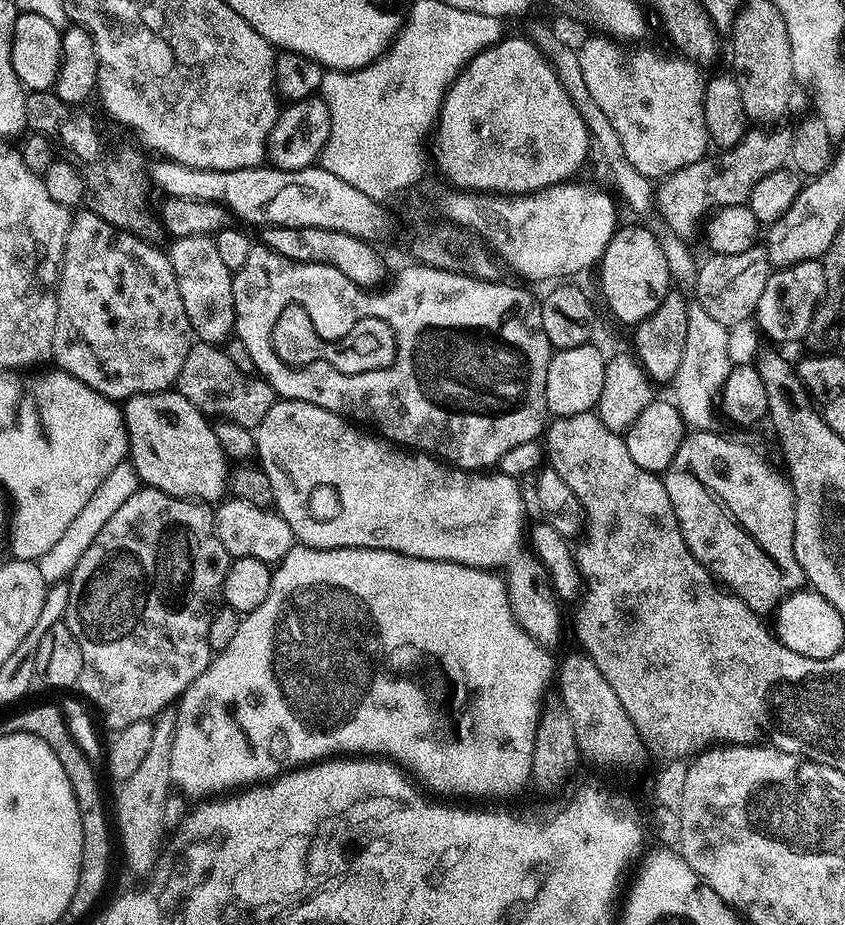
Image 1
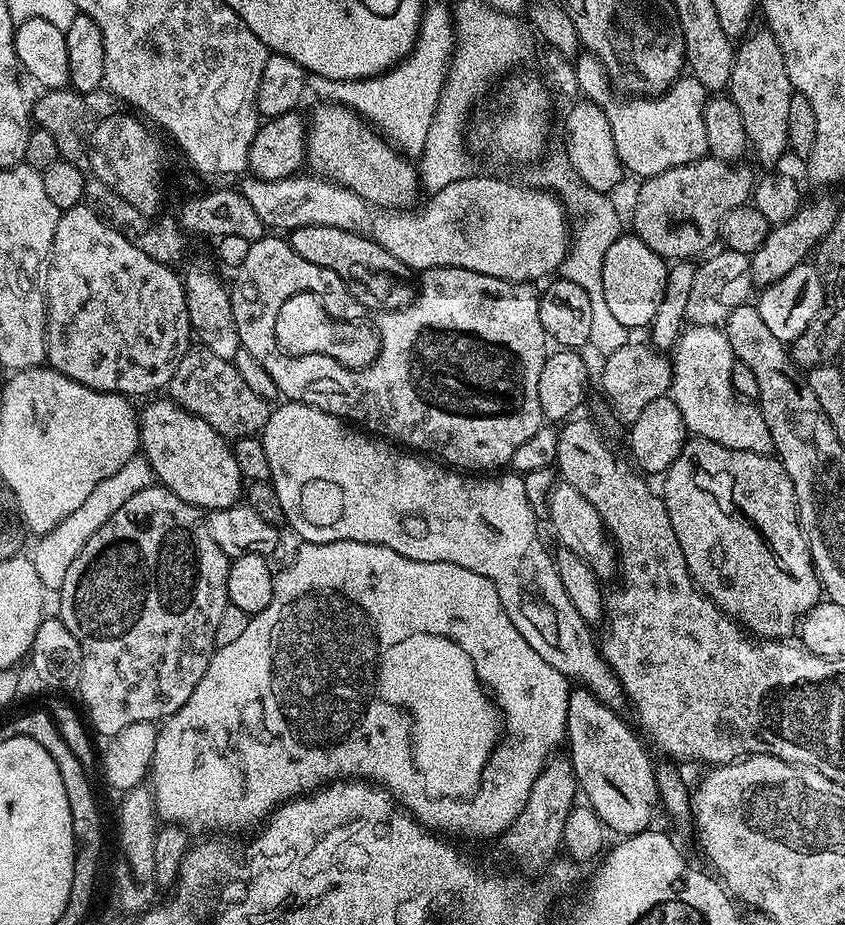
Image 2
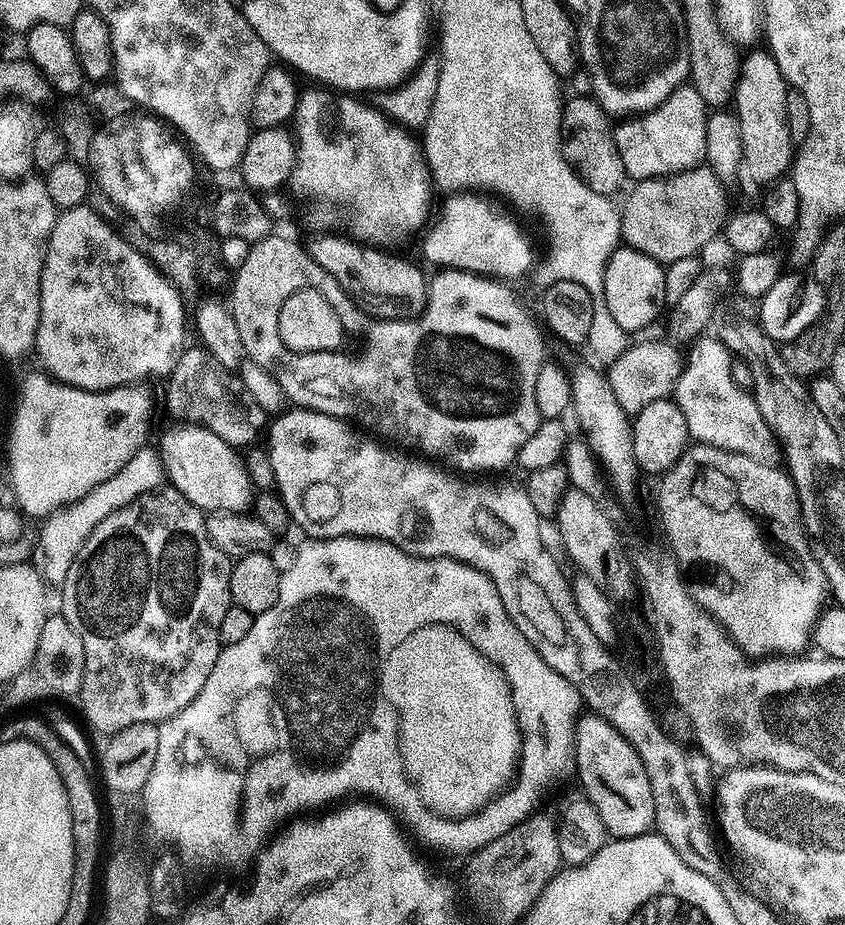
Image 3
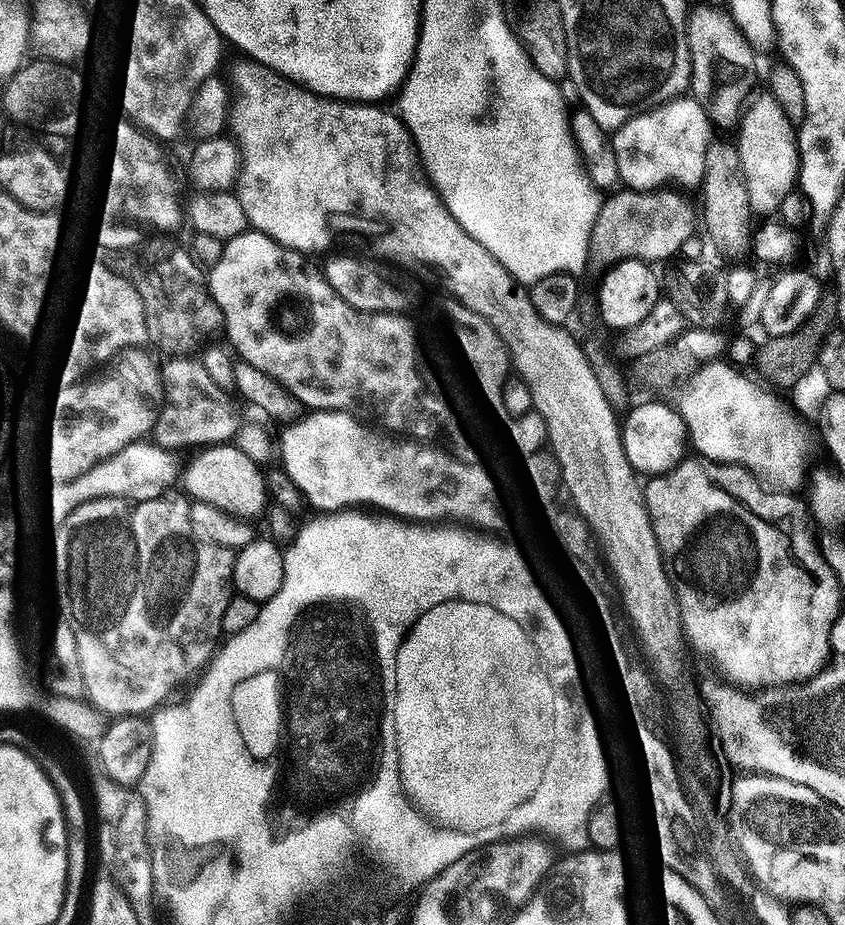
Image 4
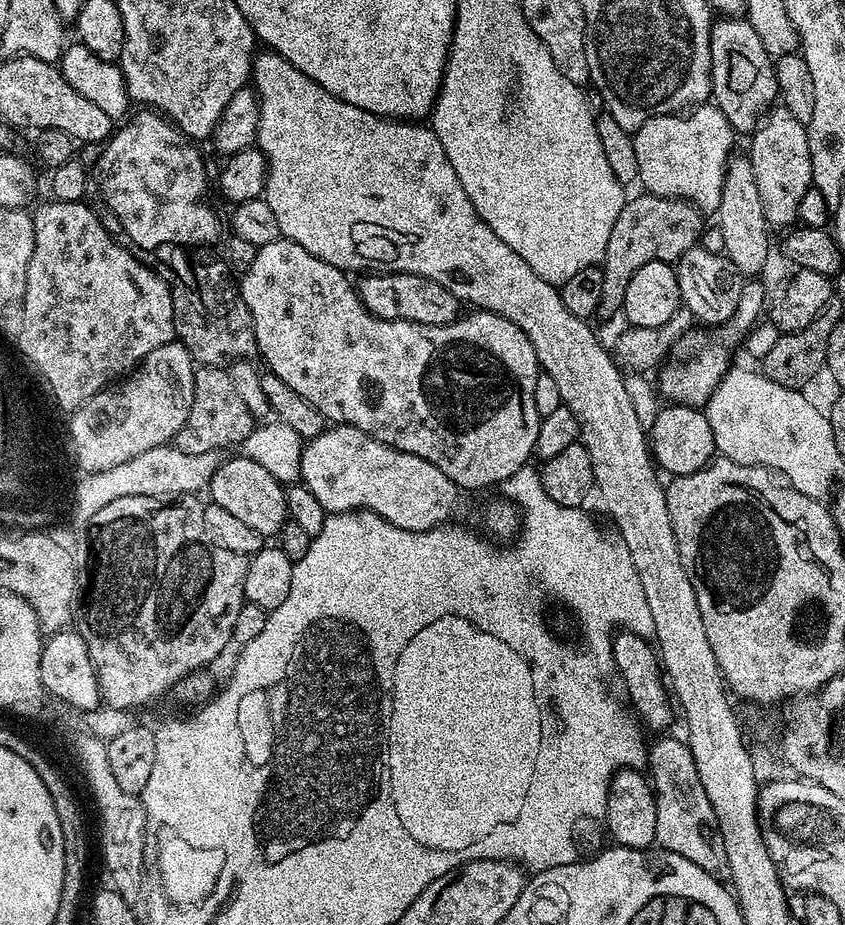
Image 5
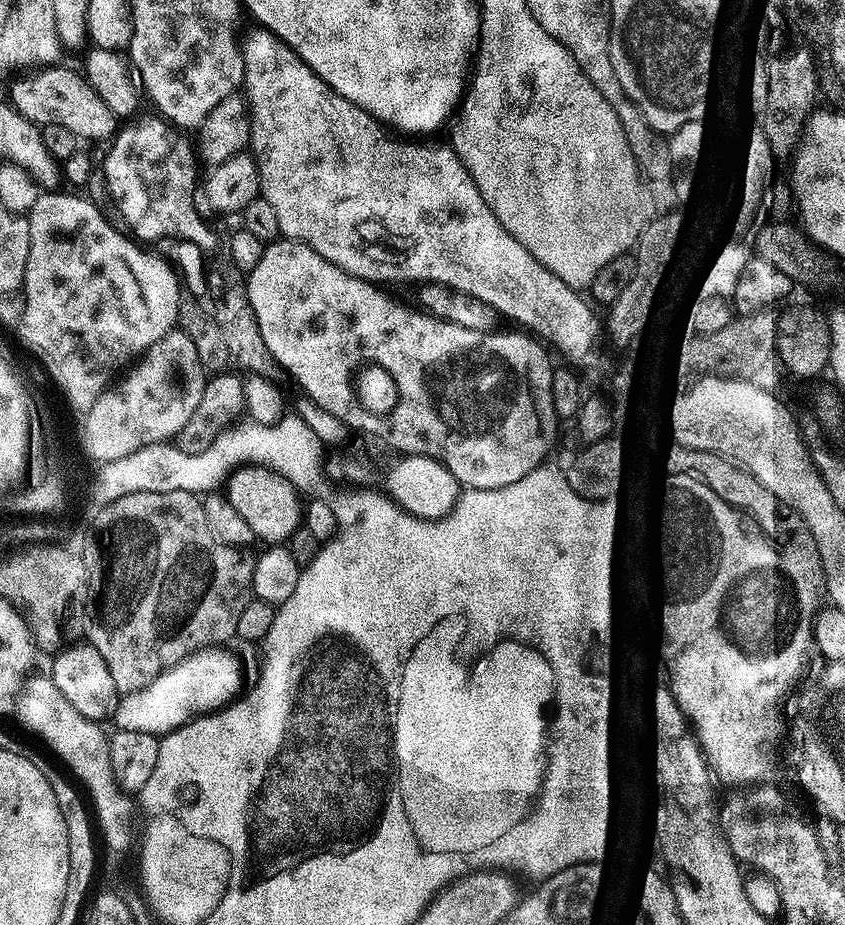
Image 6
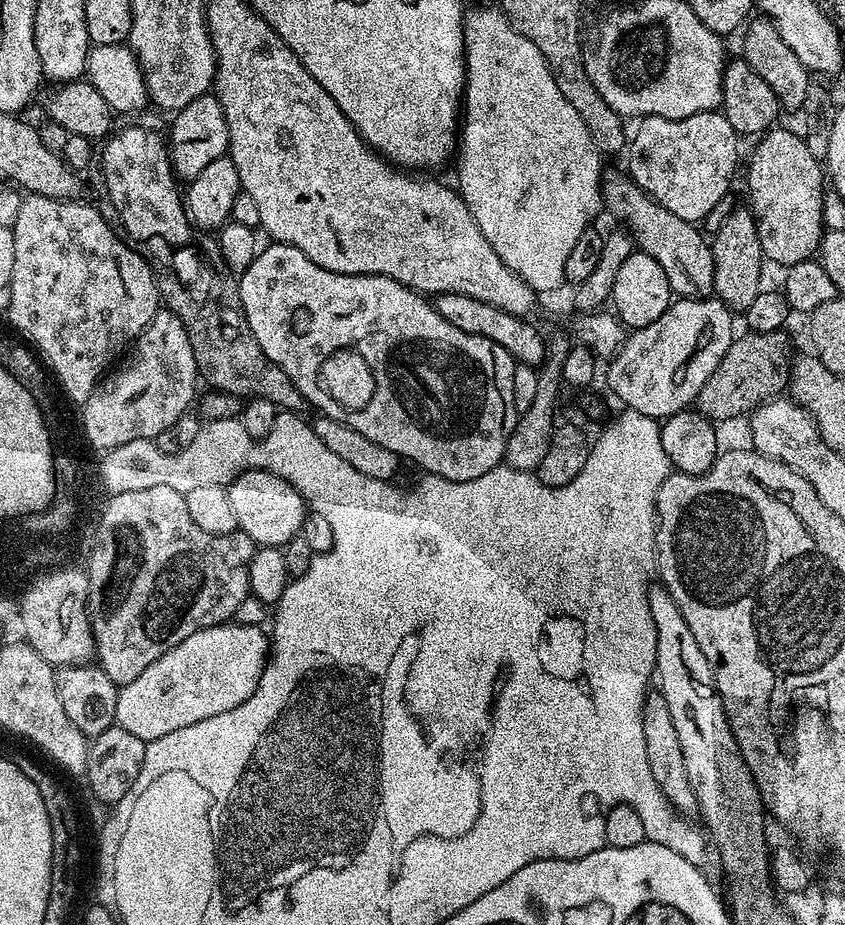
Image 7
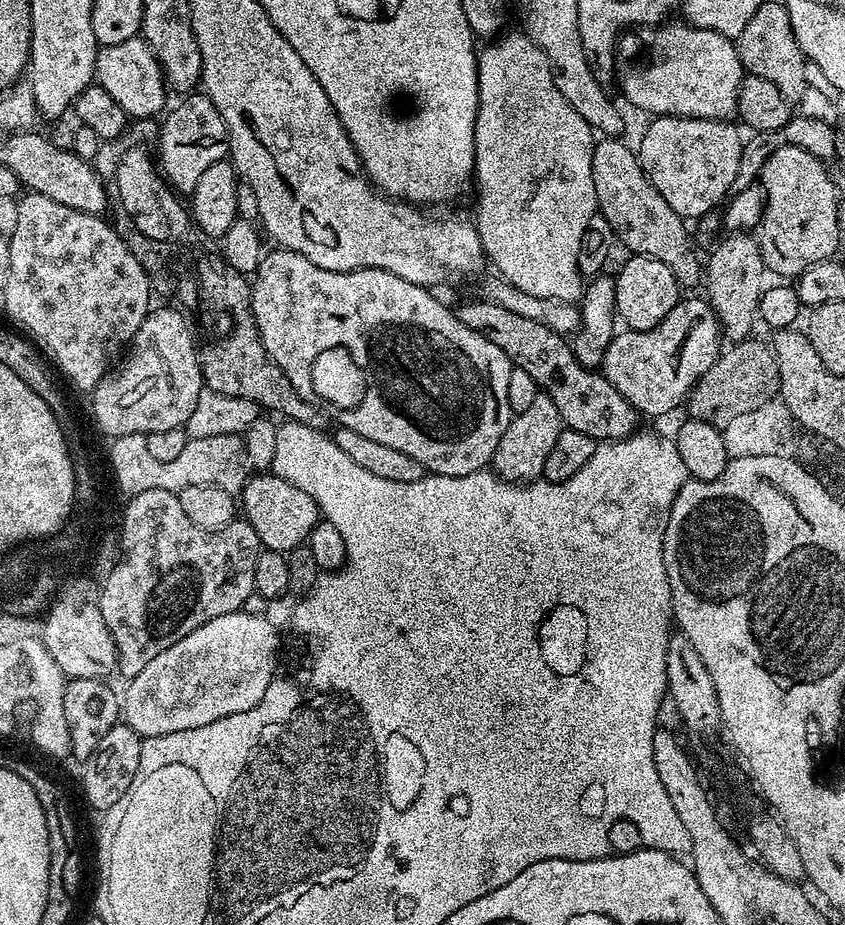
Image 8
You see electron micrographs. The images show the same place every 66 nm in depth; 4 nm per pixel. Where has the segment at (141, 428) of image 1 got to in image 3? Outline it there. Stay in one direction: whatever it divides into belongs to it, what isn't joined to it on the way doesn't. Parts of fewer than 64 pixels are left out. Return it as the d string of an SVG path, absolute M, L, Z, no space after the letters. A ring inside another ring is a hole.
M185 423L185 428L176 428L168 432L158 443L158 451L167 479L172 480L171 487L185 500L189 500L193 506L207 514L210 512L248 512L253 507L254 489L252 479L248 476L248 467L244 465L241 453L232 445L222 442L218 434L214 434L209 428L197 426L195 423Z

